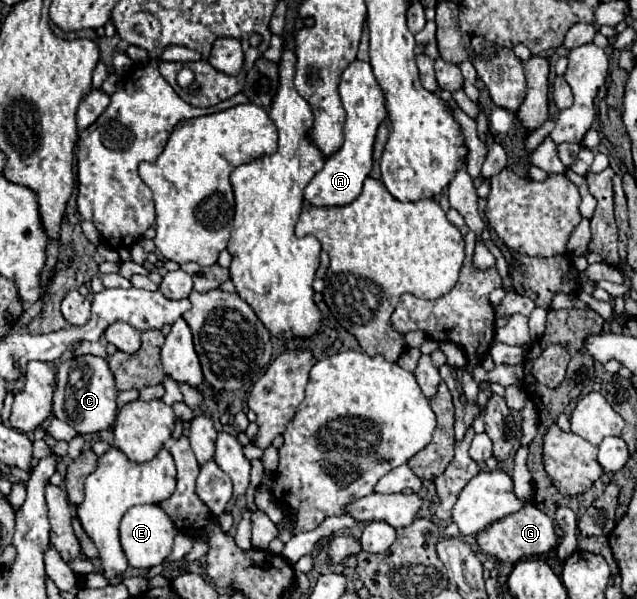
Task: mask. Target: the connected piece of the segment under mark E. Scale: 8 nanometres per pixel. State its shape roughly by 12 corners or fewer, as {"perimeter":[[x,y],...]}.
{"perimeter":[[135,505],[119,533],[129,565],[151,569],[177,527],[159,505]]}

